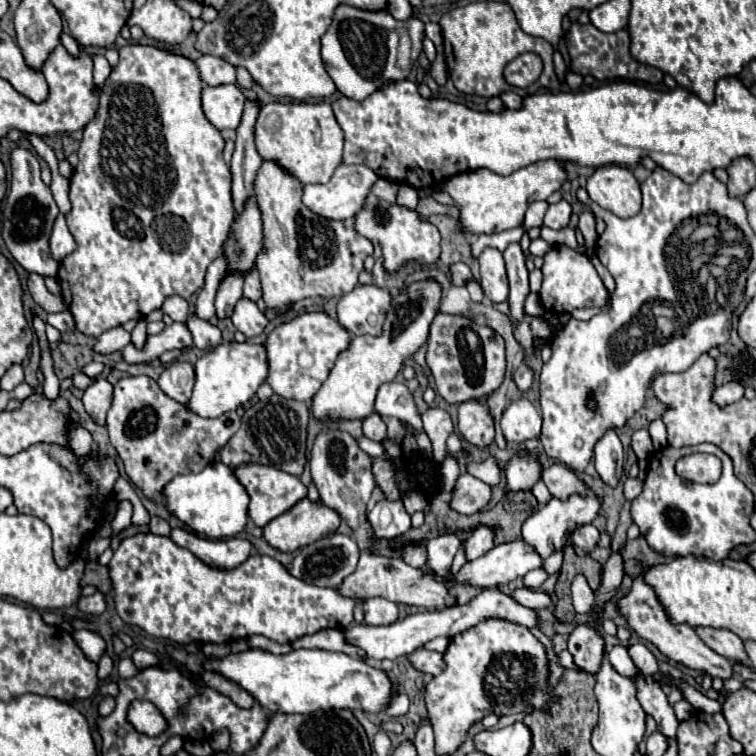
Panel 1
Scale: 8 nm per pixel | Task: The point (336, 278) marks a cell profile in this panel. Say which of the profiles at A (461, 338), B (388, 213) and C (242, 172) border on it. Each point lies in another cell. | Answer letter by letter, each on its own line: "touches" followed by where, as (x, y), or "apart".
A: apart
B: touches (361, 234)
C: touches (255, 178)

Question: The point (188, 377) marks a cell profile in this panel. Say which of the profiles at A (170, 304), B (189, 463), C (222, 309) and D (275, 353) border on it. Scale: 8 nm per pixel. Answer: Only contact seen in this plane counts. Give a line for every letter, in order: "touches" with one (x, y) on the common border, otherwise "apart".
A: apart
B: touches (167, 394)
C: apart
D: apart

